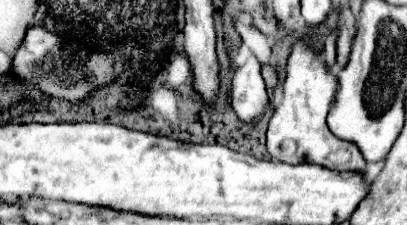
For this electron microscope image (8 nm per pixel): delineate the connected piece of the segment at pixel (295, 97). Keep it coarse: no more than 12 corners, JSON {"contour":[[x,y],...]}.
{"contour":[[306,38],[292,44],[268,126],[288,164],[364,172],[326,124],[338,74]]}

